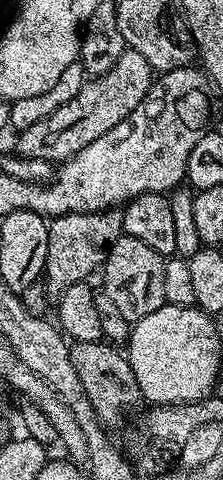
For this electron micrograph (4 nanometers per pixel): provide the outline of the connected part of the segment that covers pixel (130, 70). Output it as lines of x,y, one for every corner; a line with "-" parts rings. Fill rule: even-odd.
125,49
110,71
82,85
78,95
68,100
64,108
56,108
56,112
52,112
52,116
40,124
32,124
32,128
21,131
17,135
17,153
25,158
39,158
53,164
65,162
88,148
92,140
100,140
104,132
112,132
112,128
116,128
116,124
120,124
120,120
128,117
136,104
144,100
151,85
152,71
148,60
144,60
140,52

